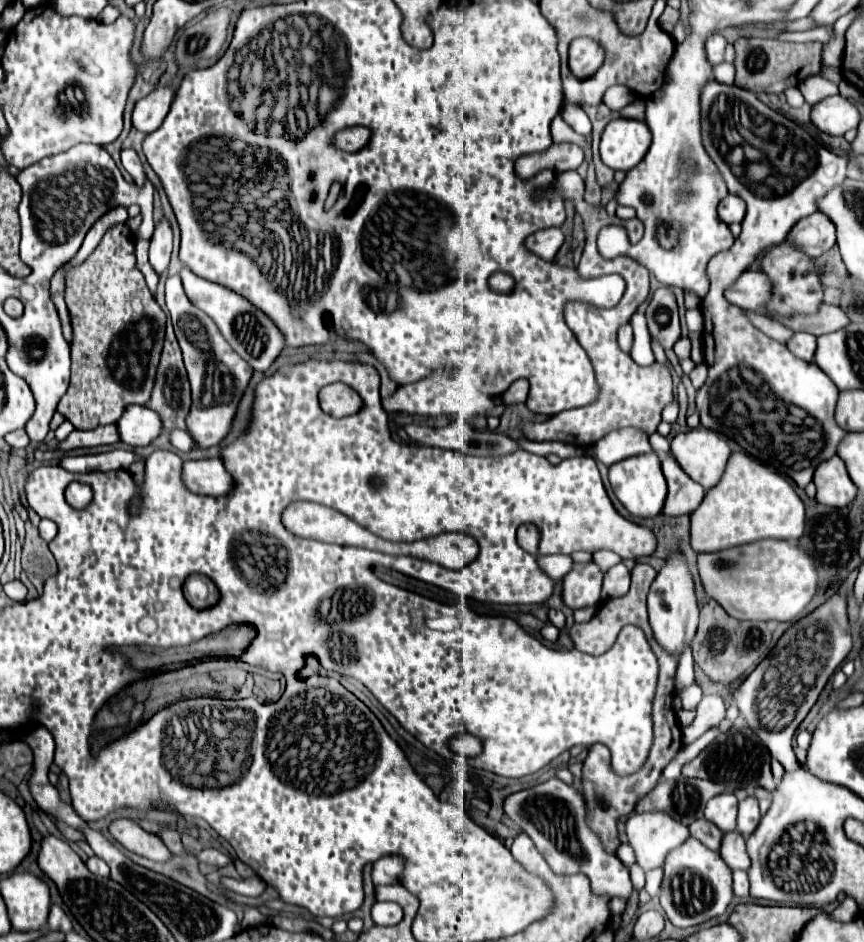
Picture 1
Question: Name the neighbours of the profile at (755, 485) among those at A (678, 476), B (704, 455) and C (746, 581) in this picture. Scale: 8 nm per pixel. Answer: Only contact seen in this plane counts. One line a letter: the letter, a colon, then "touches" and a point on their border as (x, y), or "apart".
A: touches (699, 503)
B: touches (723, 471)
C: touches (747, 543)

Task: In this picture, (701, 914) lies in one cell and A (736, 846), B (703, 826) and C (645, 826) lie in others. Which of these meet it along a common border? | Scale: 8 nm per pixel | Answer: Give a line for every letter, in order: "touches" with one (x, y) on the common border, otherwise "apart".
A: touches (724, 861)
B: touches (704, 844)
C: touches (674, 848)

